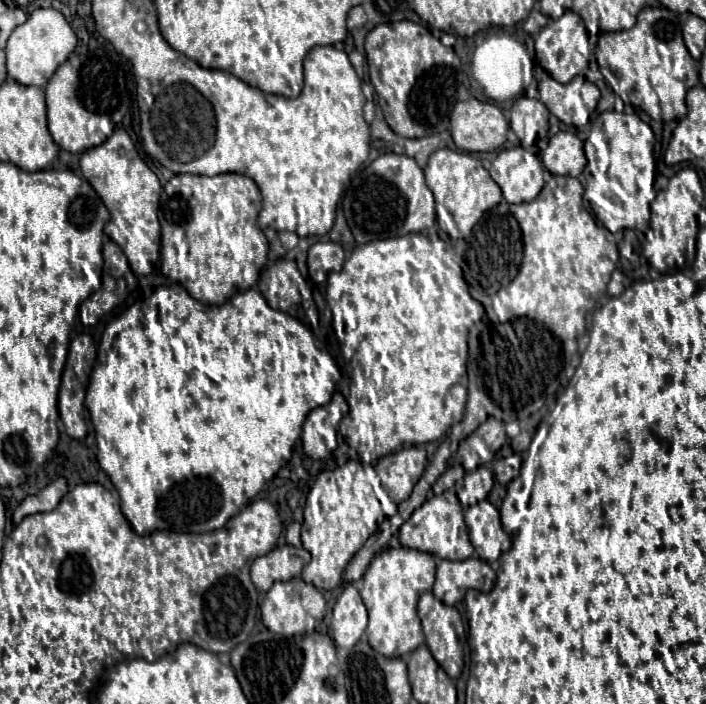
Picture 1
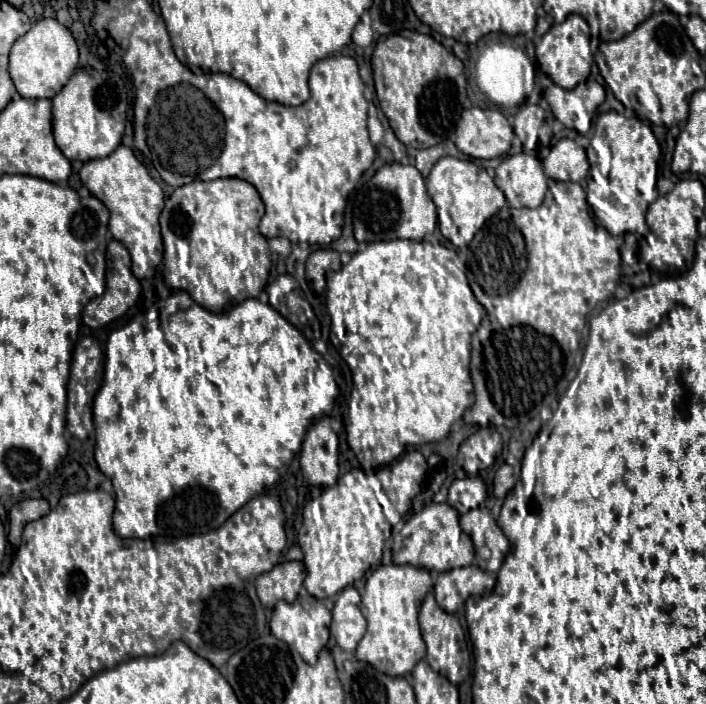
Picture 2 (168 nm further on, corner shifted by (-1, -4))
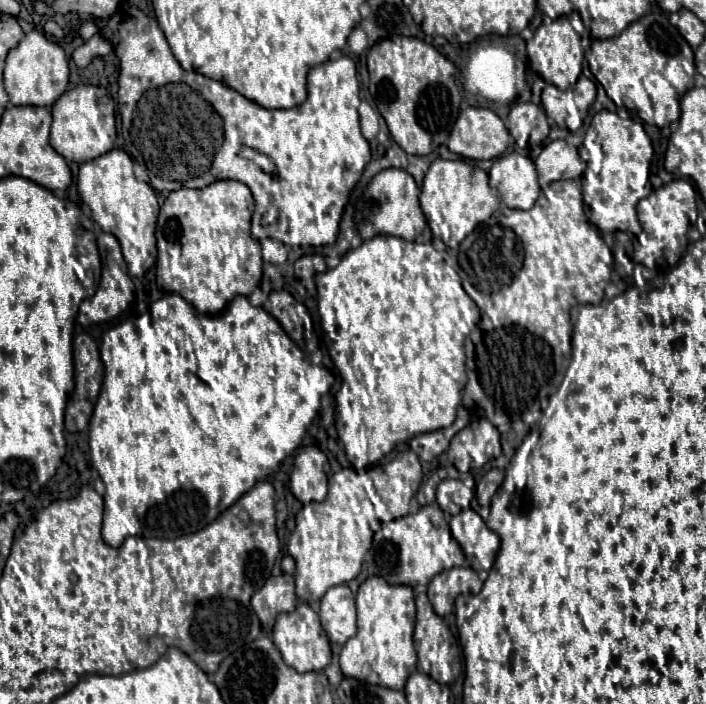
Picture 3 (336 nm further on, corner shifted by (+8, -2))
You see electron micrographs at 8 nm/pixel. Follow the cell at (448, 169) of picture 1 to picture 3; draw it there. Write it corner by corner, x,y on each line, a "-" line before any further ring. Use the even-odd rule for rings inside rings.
437,158
425,174
419,200
432,235
441,239
447,247
461,242
475,230
477,224
489,220
499,208
499,196
489,186
489,174
463,159

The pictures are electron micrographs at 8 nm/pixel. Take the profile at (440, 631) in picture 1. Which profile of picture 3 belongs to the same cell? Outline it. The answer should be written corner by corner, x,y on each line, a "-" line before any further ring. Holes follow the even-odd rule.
425,592
415,596
415,604
417,604
417,622
415,622
413,640
415,640
415,650
419,656
419,668
439,684
448,685
462,671
462,648
444,619
435,614

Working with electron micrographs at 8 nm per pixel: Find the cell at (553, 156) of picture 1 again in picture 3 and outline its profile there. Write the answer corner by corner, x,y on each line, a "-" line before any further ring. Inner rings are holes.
555,140
543,148
535,160
541,187
560,180
573,180
583,174
585,162
579,158
577,148
565,140

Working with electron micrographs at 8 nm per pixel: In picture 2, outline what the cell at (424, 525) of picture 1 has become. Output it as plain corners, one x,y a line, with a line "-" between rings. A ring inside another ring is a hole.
426,504
418,514
410,516
392,546
392,560
396,564
412,564
434,572
446,572
460,566
470,566
474,562
474,544
464,540
464,530
458,522
458,512
450,504

